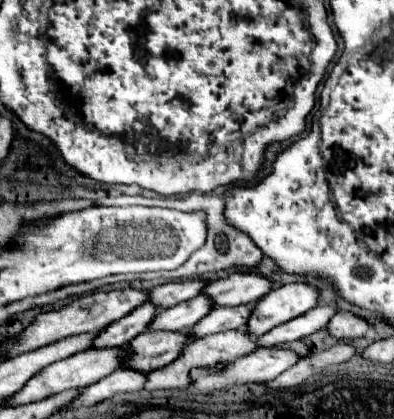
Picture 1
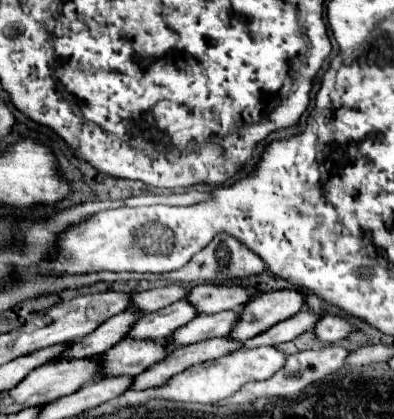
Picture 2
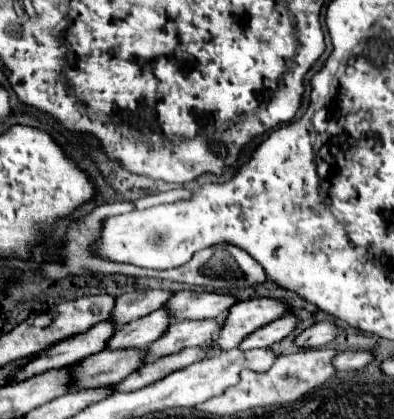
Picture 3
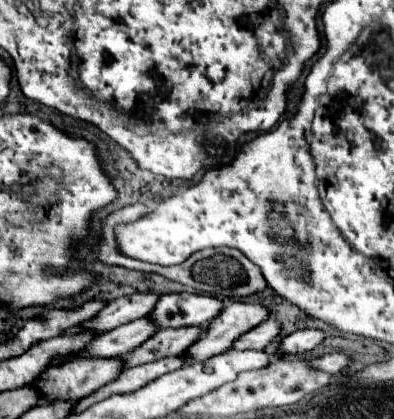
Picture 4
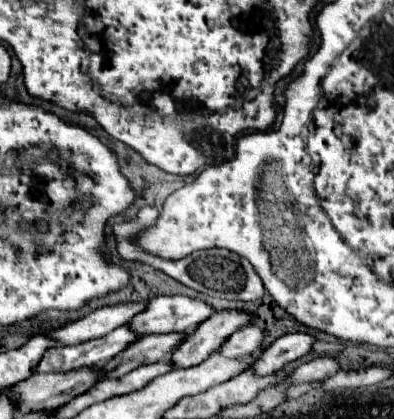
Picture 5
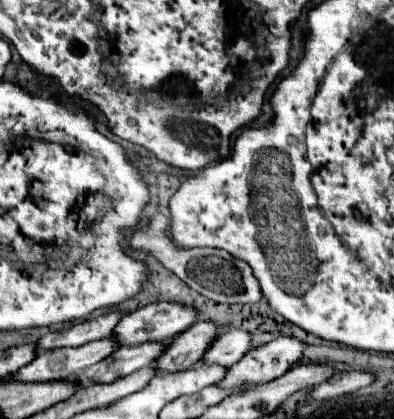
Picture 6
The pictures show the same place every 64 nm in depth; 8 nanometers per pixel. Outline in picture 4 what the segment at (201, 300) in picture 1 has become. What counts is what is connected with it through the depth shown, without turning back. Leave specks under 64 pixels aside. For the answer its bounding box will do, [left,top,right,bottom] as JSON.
[80,318,158,358]

